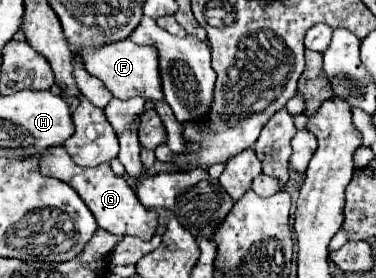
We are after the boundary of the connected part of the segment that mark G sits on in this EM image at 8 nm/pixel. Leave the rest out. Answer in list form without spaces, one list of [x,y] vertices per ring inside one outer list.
[[[64,145],[58,147],[48,147],[48,151],[42,155],[40,159],[40,171],[42,175],[52,175],[68,185],[74,187],[74,191],[78,191],[78,195],[82,195],[82,199],[86,199],[86,205],[90,207],[92,215],[96,217],[98,227],[102,227],[104,231],[112,233],[112,235],[132,235],[132,237],[140,237],[144,241],[148,241],[158,225],[158,217],[156,213],[144,209],[142,203],[136,203],[136,195],[130,189],[130,185],[112,173],[110,165],[98,165],[98,167],[80,167],[78,163],[74,163],[74,159],[70,159],[70,153],[66,151]]]

